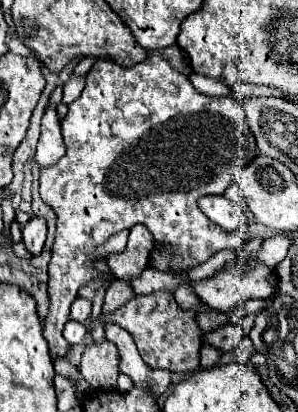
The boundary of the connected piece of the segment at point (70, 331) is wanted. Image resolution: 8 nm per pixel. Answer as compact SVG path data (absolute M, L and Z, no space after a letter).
M68 321L64 325L64 339L70 343L70 345L78 345L78 343L84 343L86 339L86 327L78 321Z

